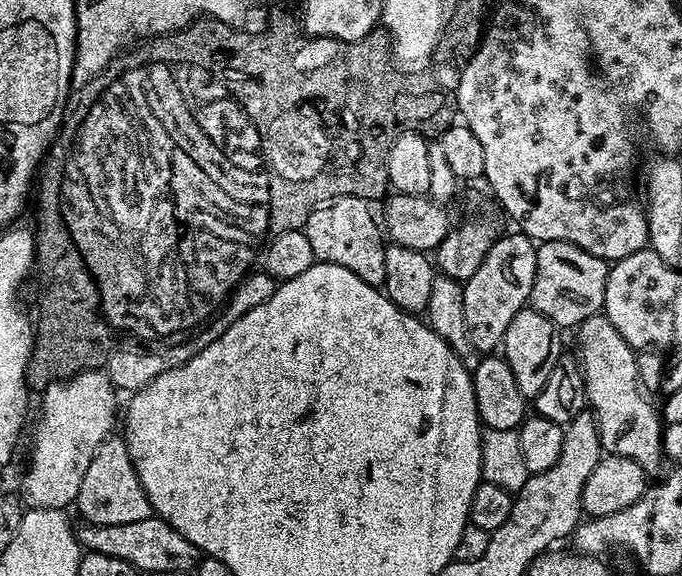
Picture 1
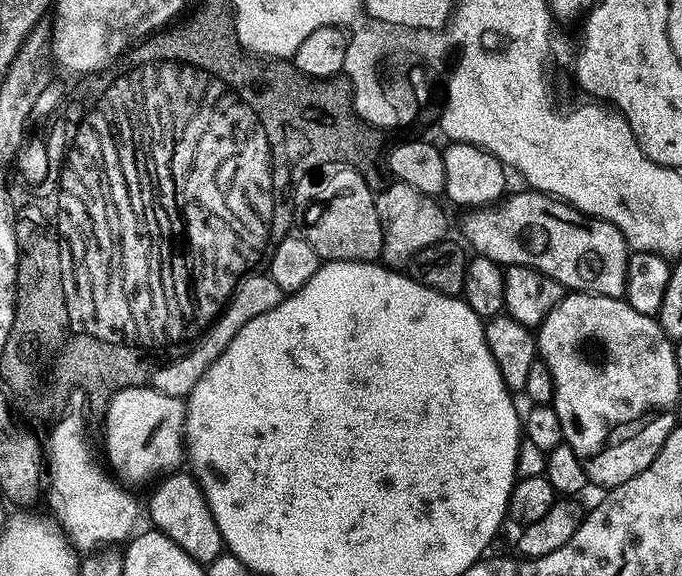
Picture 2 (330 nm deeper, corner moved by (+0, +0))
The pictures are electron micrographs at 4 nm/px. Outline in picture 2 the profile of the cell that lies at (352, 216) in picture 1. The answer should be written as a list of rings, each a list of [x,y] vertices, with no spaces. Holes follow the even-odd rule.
[[[337,167],[329,171],[325,180],[316,180],[304,194],[292,200],[296,211],[299,235],[304,237],[320,256],[321,261],[362,260],[376,262],[381,259],[384,227],[378,218],[376,198],[355,168]]]

